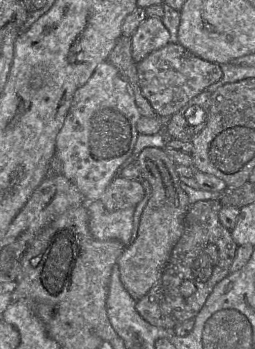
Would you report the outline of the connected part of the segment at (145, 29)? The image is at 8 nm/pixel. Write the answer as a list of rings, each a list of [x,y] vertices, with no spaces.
[[[147,17],[131,36],[131,51],[135,63],[169,43],[170,34],[161,18]]]

